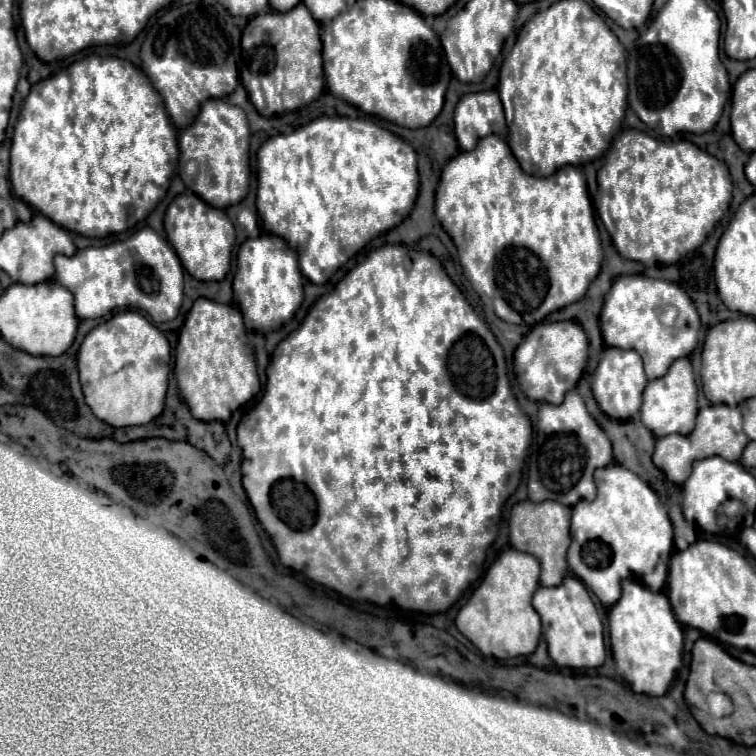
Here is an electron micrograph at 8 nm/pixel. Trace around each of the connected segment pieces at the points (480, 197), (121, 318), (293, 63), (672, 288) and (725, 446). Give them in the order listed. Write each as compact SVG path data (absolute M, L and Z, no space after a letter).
M487 135L485 139L481 139L481 143L477 143L477 147L473 151L461 151L457 153L445 167L441 173L441 181L437 185L437 193L435 193L435 217L441 221L443 229L451 235L453 243L457 245L459 251L459 261L463 267L465 277L469 279L469 283L473 285L473 289L481 295L483 301L491 301L493 311L497 313L497 317L501 317L507 323L515 323L515 325L537 325L541 323L549 313L563 309L575 301L579 301L585 293L589 283L597 277L599 267L601 267L601 259L603 259L603 249L601 249L601 237L597 231L595 219L593 219L593 207L591 207L591 198L588 190L585 189L583 179L577 173L571 173L569 169L575 167L563 167L565 173L555 173L551 177L533 177L527 175L517 159L513 157L507 141L499 135Z
M123 311L97 325L77 353L85 401L93 415L113 427L147 425L161 411L169 385L171 347L167 337L137 311Z
M293 7L293 11L287 11L287 13L269 11L265 15L253 17L249 21L247 29L243 31L241 49L243 49L243 67L249 69L249 73L244 74L244 68L241 67L241 81L249 93L249 99L253 101L255 109L261 115L272 117L295 111L311 101L319 99L319 95L324 92L322 41L319 35L319 25L309 15L307 7Z
M641 275L619 277L613 283L599 321L605 343L619 349L635 349L645 363L649 379L665 375L675 359L689 357L697 345L701 327L699 313L681 287L667 281L645 279Z
M709 405L699 411L697 425L691 435L687 437L667 435L667 437L657 439L653 463L667 475L669 481L683 485L683 481L689 477L689 467L693 465L693 461L705 459L709 455L721 455L723 459L739 461L747 443L749 443L749 437L743 431L741 411L737 407L727 407L727 405Z

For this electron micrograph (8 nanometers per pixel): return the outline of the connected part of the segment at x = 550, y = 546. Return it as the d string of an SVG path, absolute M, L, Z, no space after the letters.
M521 501L511 509L509 541L517 551L531 553L539 559L541 585L545 585L545 587L561 585L561 581L567 573L567 557L565 555L567 555L567 547L571 543L569 519L571 519L571 509L561 503L553 503L553 501L543 501L543 503Z

